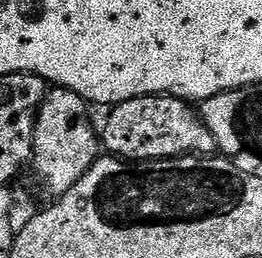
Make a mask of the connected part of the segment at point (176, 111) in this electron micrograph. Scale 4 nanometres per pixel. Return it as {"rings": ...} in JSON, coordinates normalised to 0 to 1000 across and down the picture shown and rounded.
{"rings":[[[546,372],[542,380],[496,380],[496,395],[466,395],[424,422],[427,434],[389,481],[389,574],[401,593],[450,605],[462,620],[531,628],[542,620],[634,620],[649,605],[710,605],[744,597],[756,605],[802,605],[828,585],[817,519],[779,481],[775,446],[748,434],[729,399],[683,388],[660,372]]]}

